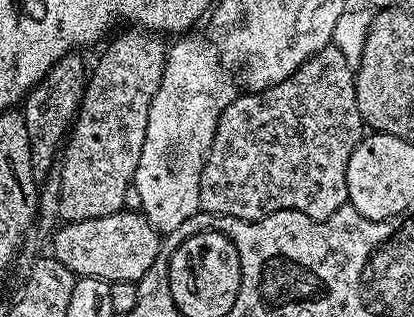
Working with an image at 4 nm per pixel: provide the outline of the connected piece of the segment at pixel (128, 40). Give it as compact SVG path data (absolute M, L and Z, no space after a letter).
M146 30L123 32L90 70L83 101L61 153L57 176L61 187L59 216L64 222L101 219L120 212L128 204L125 189L135 180L149 107L165 71L167 45L160 36Z

